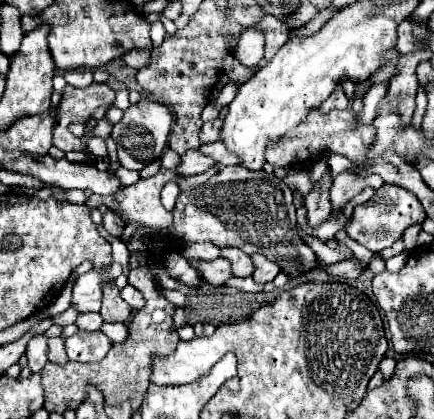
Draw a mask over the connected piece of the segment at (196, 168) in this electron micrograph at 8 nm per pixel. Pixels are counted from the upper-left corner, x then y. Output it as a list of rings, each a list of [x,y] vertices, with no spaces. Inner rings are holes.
[[[185,151],[179,157],[175,173],[181,175],[181,177],[191,177],[191,175],[203,173],[209,165],[213,165],[213,161],[209,157],[205,157],[203,153],[199,153],[199,151]]]

